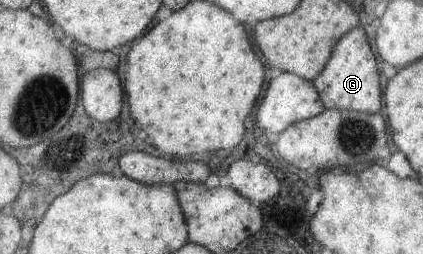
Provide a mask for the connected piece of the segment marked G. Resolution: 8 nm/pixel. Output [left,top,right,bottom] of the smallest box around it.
[310,25,381,114]

